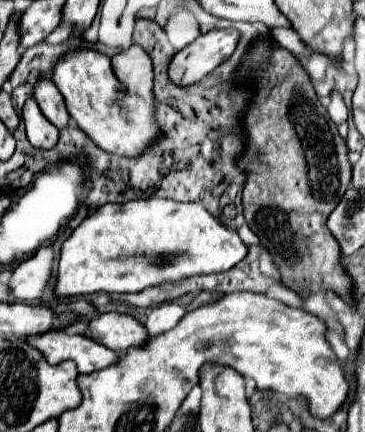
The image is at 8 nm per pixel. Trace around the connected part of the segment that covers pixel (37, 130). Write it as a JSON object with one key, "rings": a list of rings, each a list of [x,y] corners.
{"rings":[[[28,98],[22,110],[22,118],[26,124],[28,140],[34,148],[52,148],[58,142],[58,128],[46,120],[42,110],[38,108],[36,100]]]}

